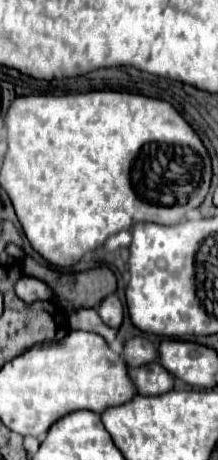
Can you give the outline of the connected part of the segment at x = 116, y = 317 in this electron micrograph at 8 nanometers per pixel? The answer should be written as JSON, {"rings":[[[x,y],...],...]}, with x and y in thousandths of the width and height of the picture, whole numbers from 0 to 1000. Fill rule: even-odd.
{"rings":[[[495,641],[450,667],[440,667],[459,693],[495,707],[495,711],[523,711],[541,715],[550,702],[560,702],[560,659],[532,641]]]}

